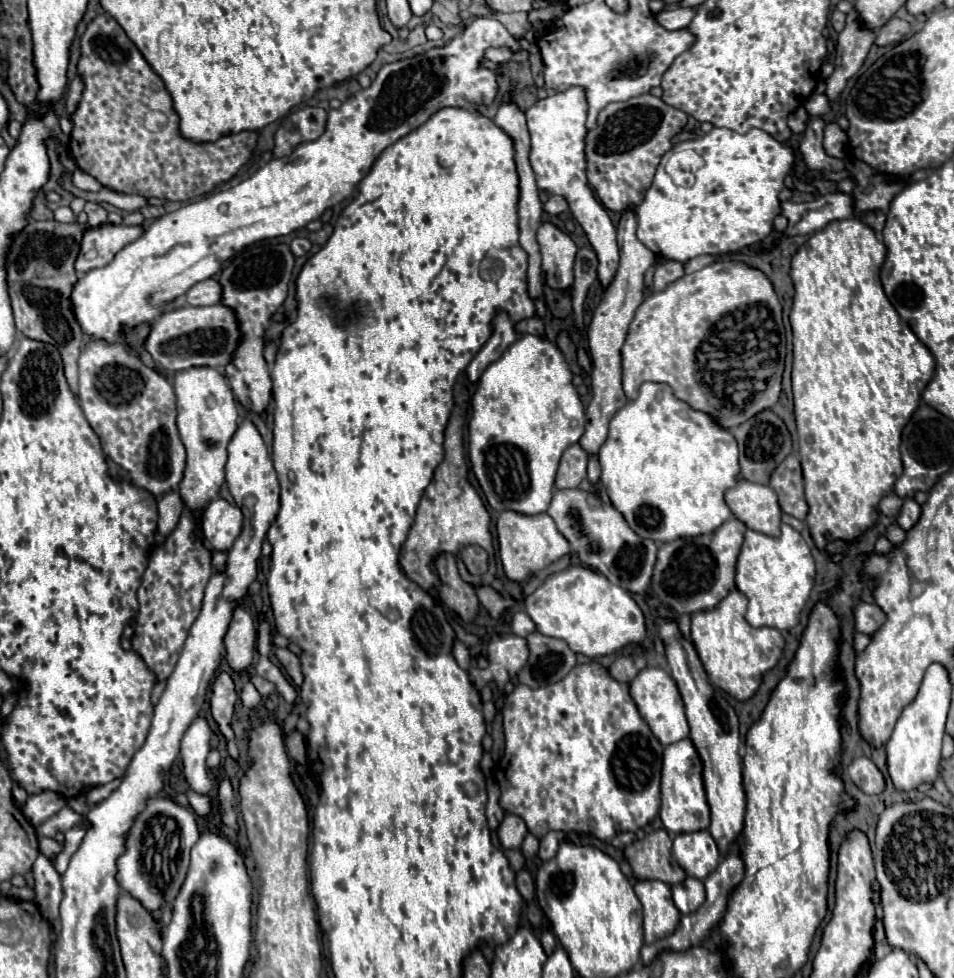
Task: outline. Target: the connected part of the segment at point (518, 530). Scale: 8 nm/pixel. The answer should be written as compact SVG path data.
M511 510L501 512L497 518L497 540L505 576L515 582L527 580L533 574L533 570L543 570L549 564L563 558L565 554L569 554L569 542L559 534L549 514L523 516Z

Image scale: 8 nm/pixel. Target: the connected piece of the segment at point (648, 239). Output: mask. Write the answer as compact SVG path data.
M713 128L705 136L680 142L662 157L651 188L635 208L637 238L657 256L681 262L701 254L737 252L761 242L771 236L773 218L781 212L777 194L791 164L793 150L759 128L747 134Z

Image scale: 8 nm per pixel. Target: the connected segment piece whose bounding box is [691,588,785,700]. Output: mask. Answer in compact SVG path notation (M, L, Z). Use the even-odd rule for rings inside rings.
M733 588L715 608L691 616L691 640L711 682L737 700L747 700L759 688L763 674L781 658L785 640L777 628L753 628L745 620L747 598Z

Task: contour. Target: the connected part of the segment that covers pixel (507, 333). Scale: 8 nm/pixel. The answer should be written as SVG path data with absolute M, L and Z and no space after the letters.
M499 312L493 320L493 334L491 338L485 342L485 346L479 350L479 354L473 358L473 362L467 368L467 378L477 384L479 376L483 374L483 368L487 368L487 364L493 364L495 360L499 360L499 356L519 338L521 334L515 332L515 324L509 320L509 316L505 312Z

